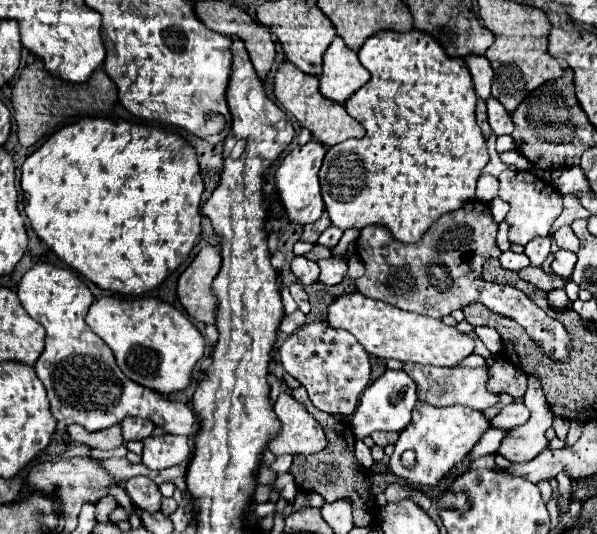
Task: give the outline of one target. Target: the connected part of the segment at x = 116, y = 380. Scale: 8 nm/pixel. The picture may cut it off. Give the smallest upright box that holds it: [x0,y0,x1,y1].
[17,264,197,434]

